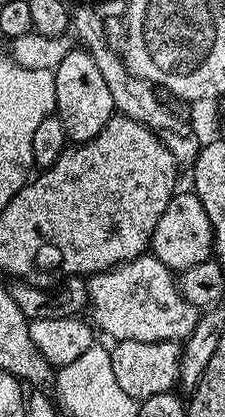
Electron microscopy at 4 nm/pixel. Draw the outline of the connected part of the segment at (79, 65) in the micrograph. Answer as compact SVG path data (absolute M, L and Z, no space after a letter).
M72 49L65 57L62 66L55 72L55 111L61 125L65 125L65 133L72 144L84 143L95 139L101 129L116 114L113 96L105 86L101 72L95 68L93 57L86 49Z

